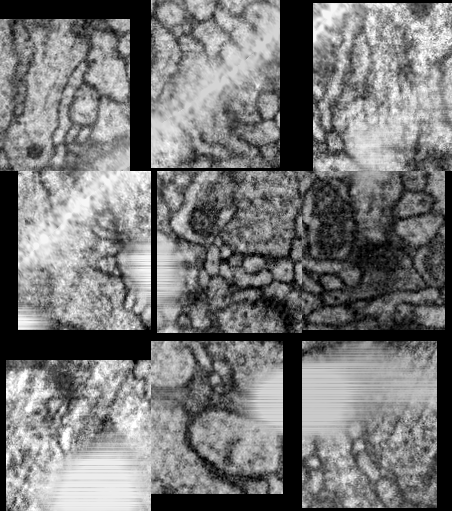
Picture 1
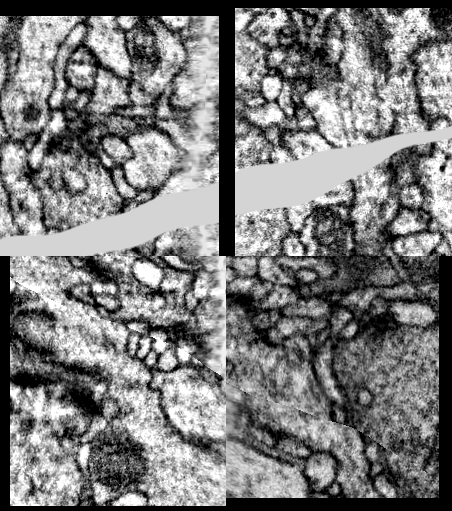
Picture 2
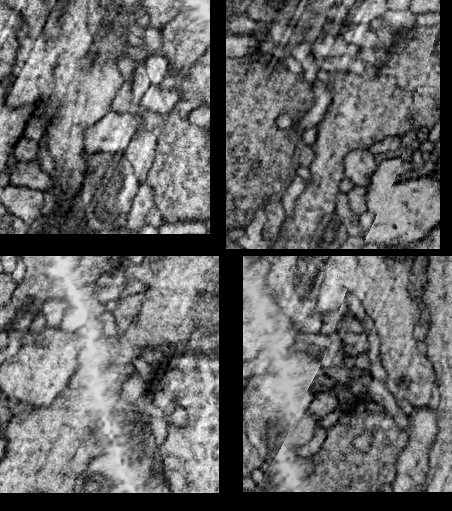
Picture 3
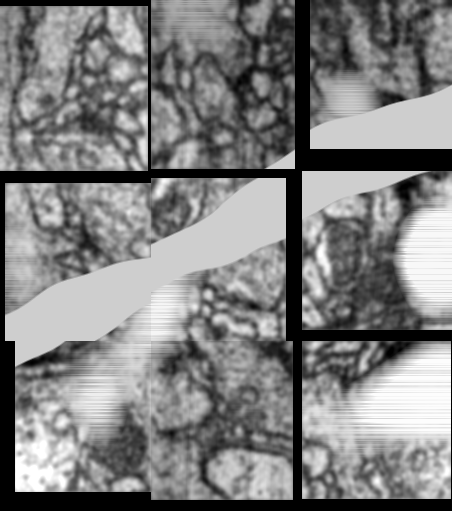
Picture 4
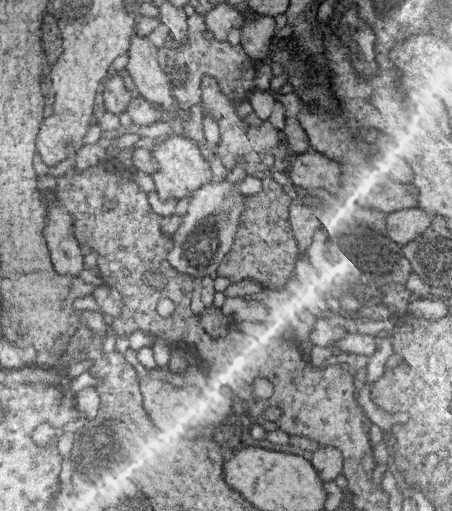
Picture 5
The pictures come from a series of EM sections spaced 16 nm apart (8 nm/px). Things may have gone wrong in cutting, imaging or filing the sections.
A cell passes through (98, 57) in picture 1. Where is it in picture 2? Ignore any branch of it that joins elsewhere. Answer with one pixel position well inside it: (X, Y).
(107, 46)

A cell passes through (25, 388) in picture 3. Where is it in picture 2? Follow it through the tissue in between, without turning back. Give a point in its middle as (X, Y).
(196, 409)

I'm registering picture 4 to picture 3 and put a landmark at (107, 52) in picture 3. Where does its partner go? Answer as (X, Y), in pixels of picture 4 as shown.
(327, 51)

